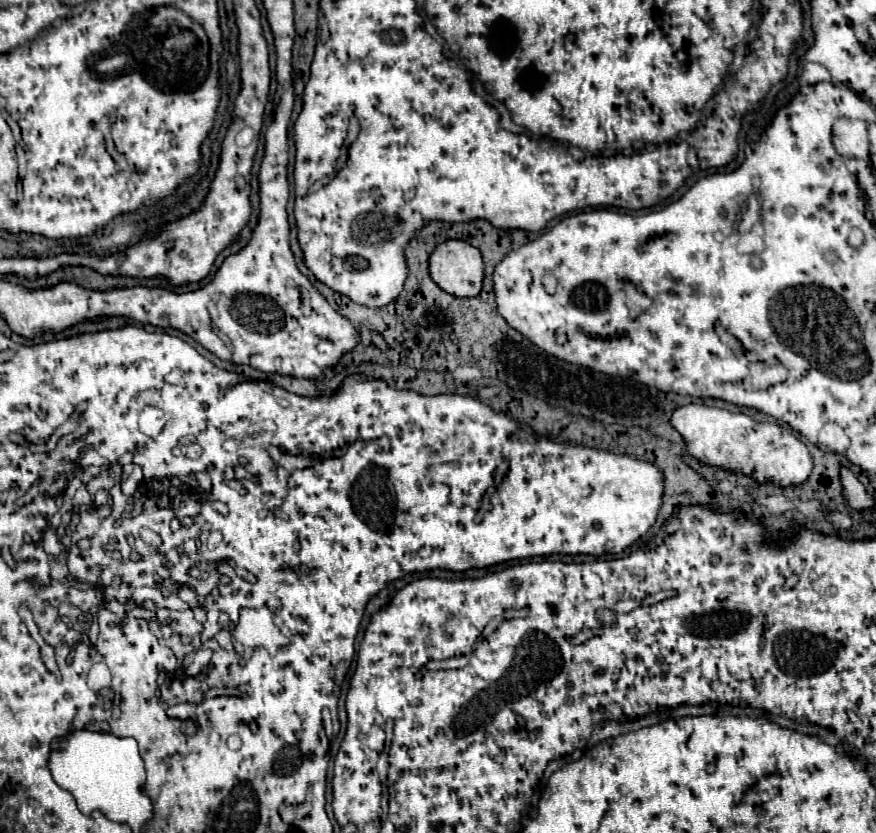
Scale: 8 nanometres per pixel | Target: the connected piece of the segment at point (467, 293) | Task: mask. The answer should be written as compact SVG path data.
M444 241L430 255L432 281L456 297L472 297L482 289L484 263L476 247L466 241Z

